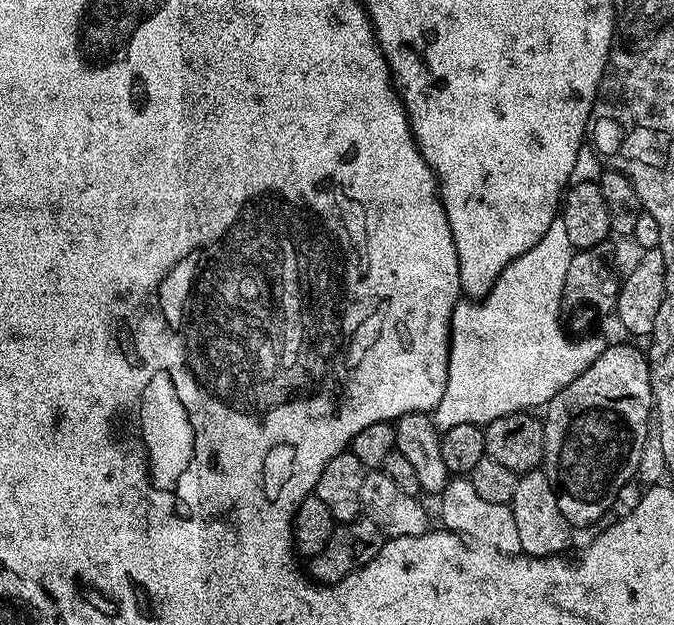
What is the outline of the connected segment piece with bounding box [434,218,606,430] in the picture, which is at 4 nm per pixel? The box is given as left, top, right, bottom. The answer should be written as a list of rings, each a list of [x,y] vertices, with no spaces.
[[[557,218],[554,222],[550,222],[550,230],[546,230],[546,234],[538,243],[530,250],[526,250],[526,254],[522,254],[518,258],[510,262],[510,266],[506,266],[506,270],[502,270],[502,274],[494,283],[492,288],[485,294],[483,298],[464,298],[457,303],[452,310],[450,317],[450,328],[452,324],[452,341],[448,344],[448,353],[446,359],[448,361],[448,373],[446,374],[446,388],[440,392],[440,401],[434,409],[434,419],[437,428],[443,430],[450,426],[462,426],[463,424],[485,425],[494,422],[494,418],[502,418],[506,414],[514,414],[515,412],[526,412],[536,410],[536,407],[547,405],[548,401],[553,400],[566,386],[570,386],[570,382],[574,382],[574,378],[578,378],[578,374],[582,374],[591,366],[594,361],[604,353],[605,341],[600,341],[596,336],[588,336],[585,340],[568,340],[568,336],[564,333],[564,328],[560,325],[560,312],[562,313],[562,286],[566,274],[570,270],[570,258],[574,249],[570,242],[570,233],[566,231],[566,222],[563,218]]]

